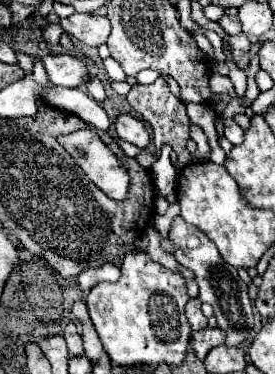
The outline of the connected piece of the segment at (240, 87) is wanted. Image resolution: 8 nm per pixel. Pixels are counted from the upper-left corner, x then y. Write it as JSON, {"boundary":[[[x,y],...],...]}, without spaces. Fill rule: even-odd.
{"boundary":[[[227,55],[226,63],[229,67],[229,75],[231,82],[233,83],[237,96],[244,98],[244,94],[247,88],[246,73],[239,70],[234,62],[231,60],[231,56]]]}

